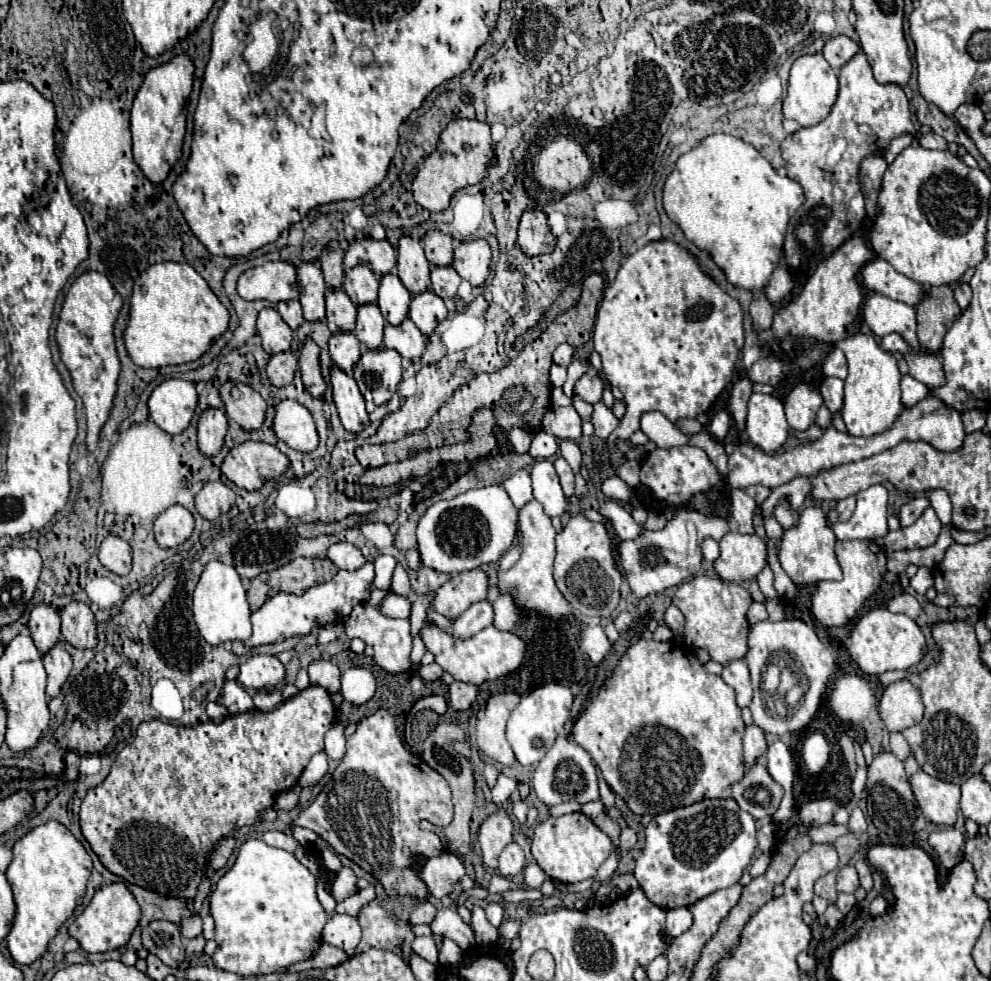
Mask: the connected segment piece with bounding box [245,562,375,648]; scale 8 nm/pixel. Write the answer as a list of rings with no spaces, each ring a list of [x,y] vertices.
[[[367,562],[359,570],[337,570],[333,580],[317,584],[307,588],[303,594],[289,594],[289,592],[277,592],[273,598],[269,598],[259,610],[251,614],[253,622],[253,634],[249,640],[245,640],[245,648],[253,648],[259,644],[275,644],[283,642],[291,636],[303,636],[309,634],[325,624],[339,622],[347,618],[347,614],[353,610],[353,606],[367,602],[369,598],[369,586],[373,582],[373,564]]]

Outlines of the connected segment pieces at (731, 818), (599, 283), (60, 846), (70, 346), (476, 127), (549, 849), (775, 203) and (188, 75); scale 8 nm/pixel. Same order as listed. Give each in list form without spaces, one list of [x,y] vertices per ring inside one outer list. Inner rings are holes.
[[[733,798],[699,800],[691,806],[681,806],[655,816],[645,828],[645,848],[635,866],[635,880],[645,896],[663,910],[691,906],[697,900],[717,890],[729,888],[739,882],[743,870],[749,866],[755,852],[755,818],[743,812]]]
[[[591,274],[583,280],[583,288],[581,288],[581,296],[579,302],[575,306],[571,306],[567,312],[559,314],[545,332],[541,332],[541,336],[537,340],[533,340],[531,344],[527,344],[517,358],[513,358],[507,366],[499,368],[497,372],[481,372],[475,374],[467,384],[463,384],[461,388],[457,388],[447,402],[431,416],[429,426],[417,432],[407,434],[405,438],[397,440],[397,442],[385,442],[385,444],[367,444],[367,446],[359,446],[355,448],[355,456],[359,460],[359,464],[363,468],[371,468],[371,466],[383,466],[387,462],[399,462],[403,458],[409,458],[415,450],[423,450],[423,448],[435,448],[435,446],[443,446],[447,444],[455,444],[467,438],[467,424],[471,422],[471,414],[479,408],[479,406],[489,406],[495,414],[497,426],[501,426],[503,430],[511,430],[511,428],[523,428],[527,432],[535,432],[541,428],[541,420],[545,416],[545,412],[551,408],[551,382],[549,382],[549,362],[551,362],[551,354],[553,350],[561,344],[567,342],[573,348],[585,344],[591,338],[591,330],[595,324],[595,316],[597,316],[597,308],[603,300],[603,290],[605,290],[605,278],[601,274]]]
[[[57,820],[35,826],[13,844],[13,860],[5,872],[15,898],[15,920],[7,948],[17,964],[31,964],[45,952],[59,926],[73,914],[77,898],[85,894],[91,868],[91,856],[83,844]]]
[[[87,270],[77,276],[71,288],[65,294],[63,308],[59,314],[59,324],[55,332],[55,340],[59,346],[59,354],[63,364],[67,366],[73,388],[81,396],[85,414],[87,414],[87,448],[95,450],[99,430],[103,428],[109,412],[111,402],[117,390],[117,376],[119,376],[119,358],[115,352],[113,340],[113,324],[121,310],[121,298],[107,280],[105,274],[95,270]]]
[[[453,118],[447,128],[441,132],[437,148],[423,158],[419,170],[413,178],[413,198],[419,206],[431,212],[441,212],[449,206],[449,200],[455,190],[477,184],[487,172],[487,152],[491,148],[489,124],[483,120]]]
[[[573,812],[565,816],[549,816],[545,822],[535,826],[531,838],[531,854],[541,866],[541,870],[555,882],[575,884],[585,878],[593,878],[599,866],[611,854],[613,844],[607,834],[603,834],[585,814]]]
[[[723,132],[701,138],[695,148],[679,156],[663,184],[663,208],[667,216],[685,232],[691,242],[713,256],[731,284],[751,292],[761,290],[769,282],[771,272],[779,264],[787,224],[801,204],[803,190],[795,180],[779,176],[751,144]]]
[[[187,52],[177,54],[165,64],[147,70],[141,88],[135,94],[131,108],[131,134],[133,134],[133,158],[151,178],[151,182],[161,184],[173,164],[181,154],[181,144],[185,136],[185,100],[191,94],[193,84],[193,60]]]

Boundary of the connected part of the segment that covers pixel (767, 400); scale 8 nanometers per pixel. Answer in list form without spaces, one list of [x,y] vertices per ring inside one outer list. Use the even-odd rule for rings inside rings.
[[[753,392],[747,406],[745,432],[749,440],[763,452],[779,450],[789,436],[783,404],[771,394]]]

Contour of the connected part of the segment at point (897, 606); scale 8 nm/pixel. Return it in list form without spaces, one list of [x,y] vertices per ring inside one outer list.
[[[899,594],[899,596],[895,596],[891,602],[889,602],[889,606],[887,606],[891,612],[903,612],[903,614],[907,614],[909,618],[917,618],[919,614],[921,614],[921,604],[917,602],[917,598],[915,596],[911,596],[911,594]]]

